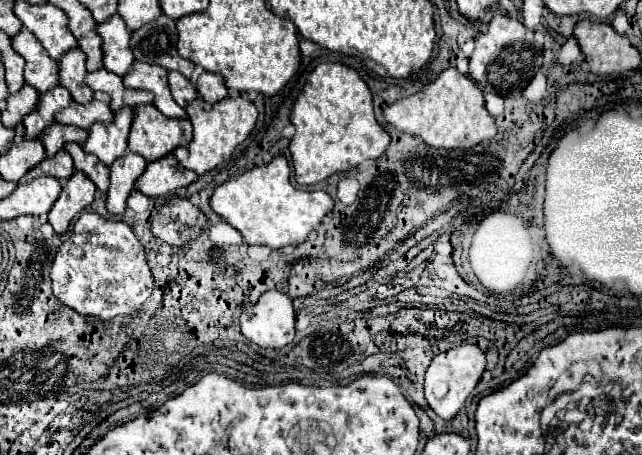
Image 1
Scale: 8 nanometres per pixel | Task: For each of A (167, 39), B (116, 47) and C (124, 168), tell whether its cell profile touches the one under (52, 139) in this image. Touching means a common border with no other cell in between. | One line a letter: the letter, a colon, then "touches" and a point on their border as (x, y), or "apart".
A: apart
B: apart
C: apart

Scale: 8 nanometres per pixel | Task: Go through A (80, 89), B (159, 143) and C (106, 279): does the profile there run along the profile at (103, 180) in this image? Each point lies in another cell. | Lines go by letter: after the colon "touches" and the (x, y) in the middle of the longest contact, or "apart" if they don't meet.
A: apart
B: apart
C: apart

